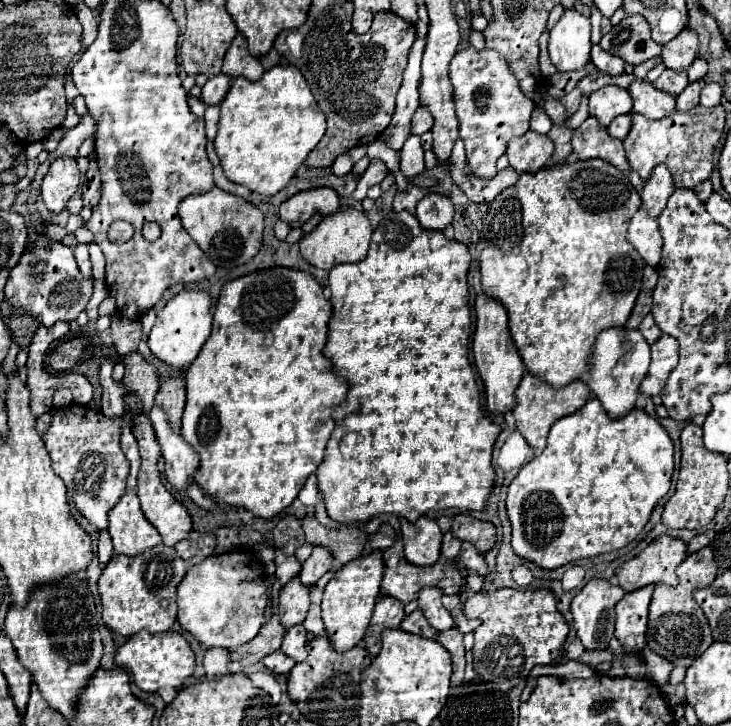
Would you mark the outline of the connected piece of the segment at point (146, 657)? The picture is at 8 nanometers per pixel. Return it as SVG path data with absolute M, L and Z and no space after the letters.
M140 631L136 635L132 635L116 653L116 665L122 669L128 669L134 677L134 683L148 693L156 693L160 687L176 687L182 689L184 681L188 677L192 677L194 673L194 651L190 649L188 641L180 635L180 633L148 633L148 631Z

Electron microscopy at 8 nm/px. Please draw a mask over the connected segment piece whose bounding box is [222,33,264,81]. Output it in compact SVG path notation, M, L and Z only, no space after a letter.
M240 33L236 35L230 51L226 53L222 73L226 73L228 77L246 77L250 81L258 81L264 73L260 61L248 53L246 39Z

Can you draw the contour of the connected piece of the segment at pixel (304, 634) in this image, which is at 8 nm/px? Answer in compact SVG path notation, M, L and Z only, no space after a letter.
M298 625L298 627L292 627L290 631L286 631L284 635L284 643L282 643L282 651L292 657L294 661L304 661L308 657L306 653L306 643L308 643L308 631Z

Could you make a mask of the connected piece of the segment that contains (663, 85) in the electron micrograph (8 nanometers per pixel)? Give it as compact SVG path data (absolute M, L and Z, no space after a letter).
M664 71L652 85L660 91L670 93L670 95L680 95L684 91L684 87L688 85L688 77L686 77L686 71L682 71L682 73Z

